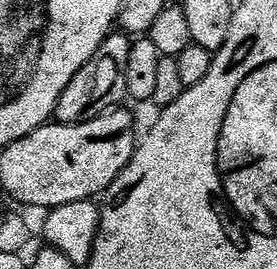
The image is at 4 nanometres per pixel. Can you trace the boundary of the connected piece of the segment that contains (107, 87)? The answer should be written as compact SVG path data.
M124 32L110 33L107 40L102 43L100 53L85 64L83 71L79 71L75 79L71 79L67 91L61 97L55 114L60 124L78 125L90 121L118 108L124 102L121 100L126 100L127 79L123 66L129 58L130 46L130 38Z

